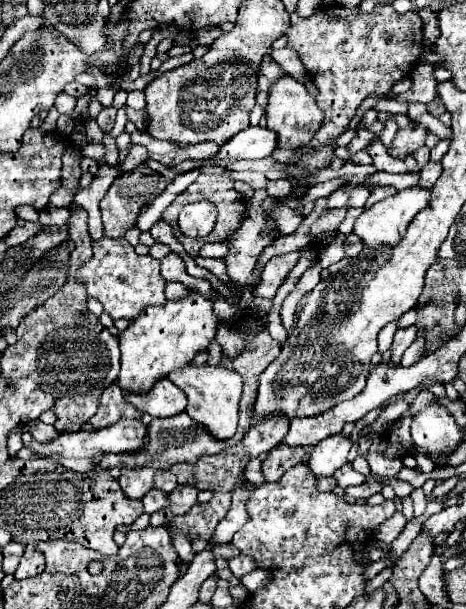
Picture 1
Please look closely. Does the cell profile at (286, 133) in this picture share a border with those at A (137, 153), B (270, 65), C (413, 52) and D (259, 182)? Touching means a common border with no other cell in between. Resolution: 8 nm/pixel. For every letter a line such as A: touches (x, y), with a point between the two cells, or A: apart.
A: apart
B: touches (272, 85)
C: touches (318, 128)
D: apart

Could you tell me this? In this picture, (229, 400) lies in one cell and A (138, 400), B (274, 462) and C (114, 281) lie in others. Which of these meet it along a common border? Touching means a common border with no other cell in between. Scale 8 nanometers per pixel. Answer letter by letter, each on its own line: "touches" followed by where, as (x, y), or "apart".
A: touches (180, 389)
B: apart
C: apart

